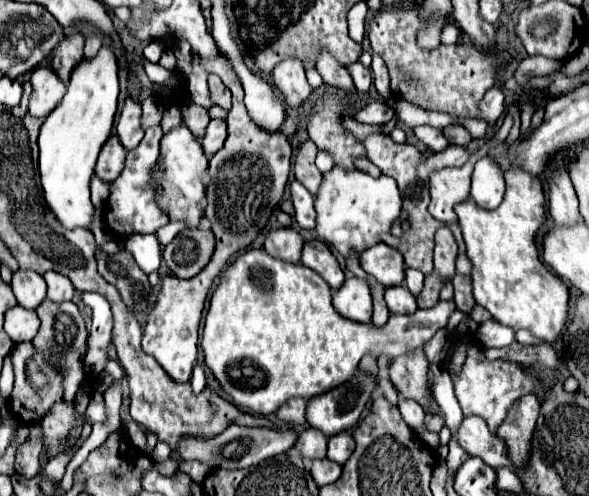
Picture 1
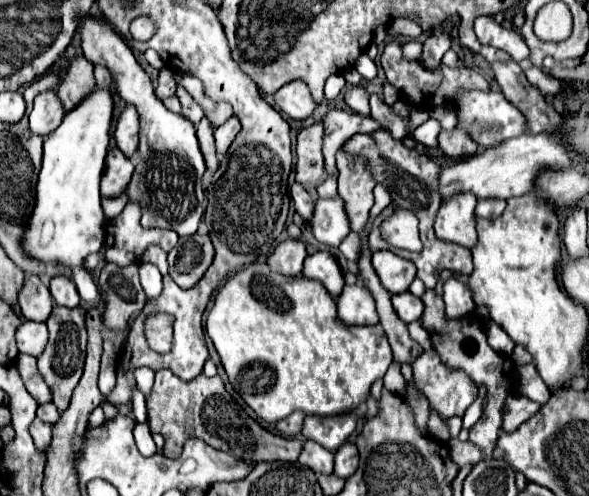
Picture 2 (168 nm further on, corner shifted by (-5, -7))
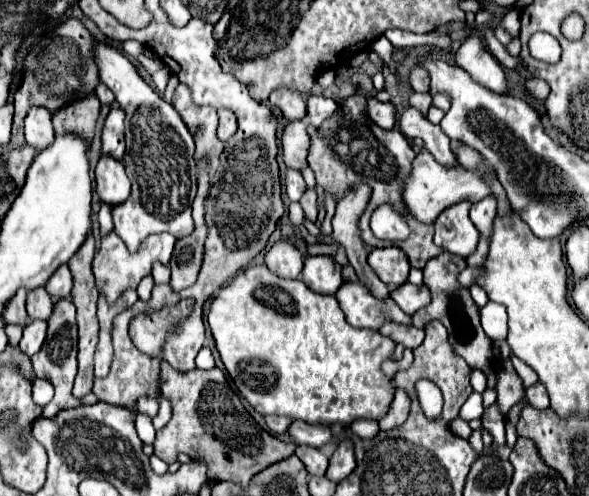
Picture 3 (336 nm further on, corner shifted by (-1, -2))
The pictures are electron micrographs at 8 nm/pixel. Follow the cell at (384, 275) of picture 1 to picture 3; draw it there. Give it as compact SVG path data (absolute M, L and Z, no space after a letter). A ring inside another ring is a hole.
M398 246L372 248L372 252L368 254L368 264L390 288L398 288L408 280L410 262Z

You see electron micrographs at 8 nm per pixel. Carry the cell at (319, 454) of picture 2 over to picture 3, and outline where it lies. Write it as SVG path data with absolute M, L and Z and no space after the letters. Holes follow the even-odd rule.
M298 446L296 456L304 462L308 474L312 476L324 476L328 468L328 458L314 446Z

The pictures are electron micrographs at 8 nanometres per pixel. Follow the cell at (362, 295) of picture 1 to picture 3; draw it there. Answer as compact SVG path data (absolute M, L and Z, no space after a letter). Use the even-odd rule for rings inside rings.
M344 282L336 292L336 300L340 302L346 322L356 328L378 330L388 318L398 324L412 326L412 318L398 308L394 300L388 298L386 304L382 304L362 282Z

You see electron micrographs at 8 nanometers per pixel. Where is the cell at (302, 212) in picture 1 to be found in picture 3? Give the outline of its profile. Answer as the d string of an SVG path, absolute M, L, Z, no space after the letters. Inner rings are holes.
M288 170L286 174L286 194L292 202L298 202L302 198L306 190L306 184L304 184L304 178L298 170Z

